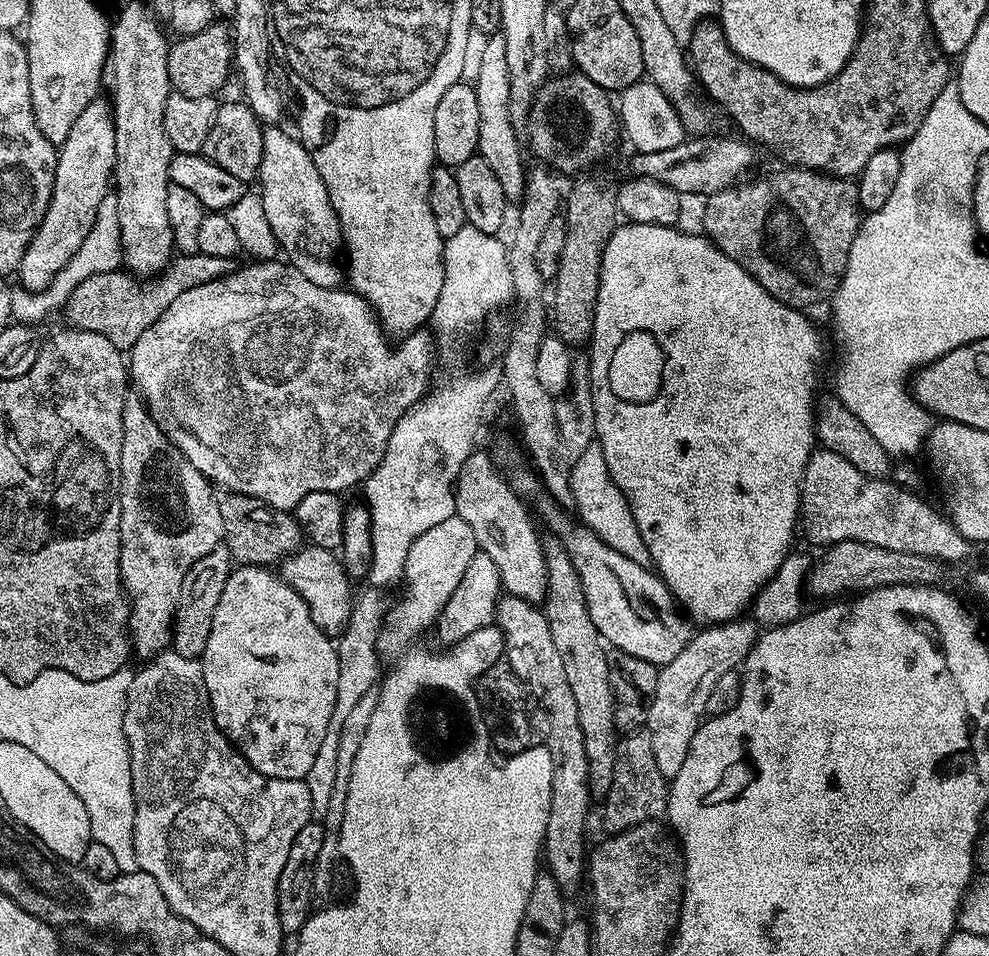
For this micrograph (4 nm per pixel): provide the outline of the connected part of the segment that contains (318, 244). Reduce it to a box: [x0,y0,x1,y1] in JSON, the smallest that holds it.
[258,126,346,289]

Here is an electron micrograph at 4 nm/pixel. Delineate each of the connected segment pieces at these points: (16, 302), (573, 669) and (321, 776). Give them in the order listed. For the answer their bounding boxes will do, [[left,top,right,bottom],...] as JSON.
[[12,198,122,325],[540,534,618,798],[306,587,390,822]]

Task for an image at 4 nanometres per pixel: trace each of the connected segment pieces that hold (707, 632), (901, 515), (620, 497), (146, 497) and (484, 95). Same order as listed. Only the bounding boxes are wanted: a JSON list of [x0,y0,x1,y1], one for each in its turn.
[[646,619,756,782],[800,446,969,565],[569,442,648,565],[120,394,224,661],[474,30,526,202]]

